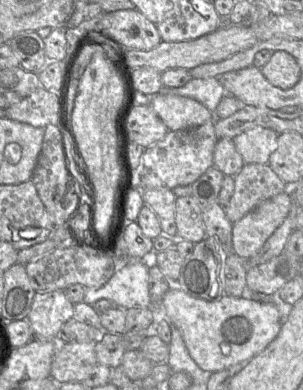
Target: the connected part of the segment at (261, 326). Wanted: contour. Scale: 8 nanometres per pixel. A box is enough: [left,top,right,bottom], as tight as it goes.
[161,289,287,373]

